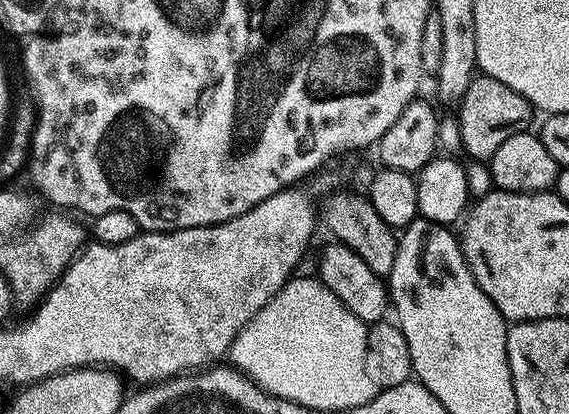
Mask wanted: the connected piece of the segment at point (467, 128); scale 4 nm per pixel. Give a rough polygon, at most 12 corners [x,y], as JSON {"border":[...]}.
{"border":[[473,77],[455,119],[464,154],[487,162],[530,127],[523,94]]}

